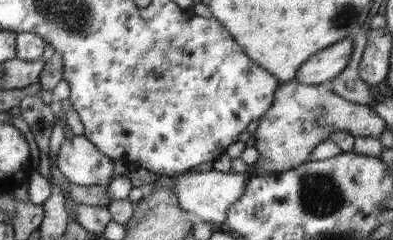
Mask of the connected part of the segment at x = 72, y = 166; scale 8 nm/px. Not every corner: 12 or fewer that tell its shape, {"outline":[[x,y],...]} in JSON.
{"outline":[[84,134],[65,138],[56,165],[69,182],[105,186],[113,159]]}

